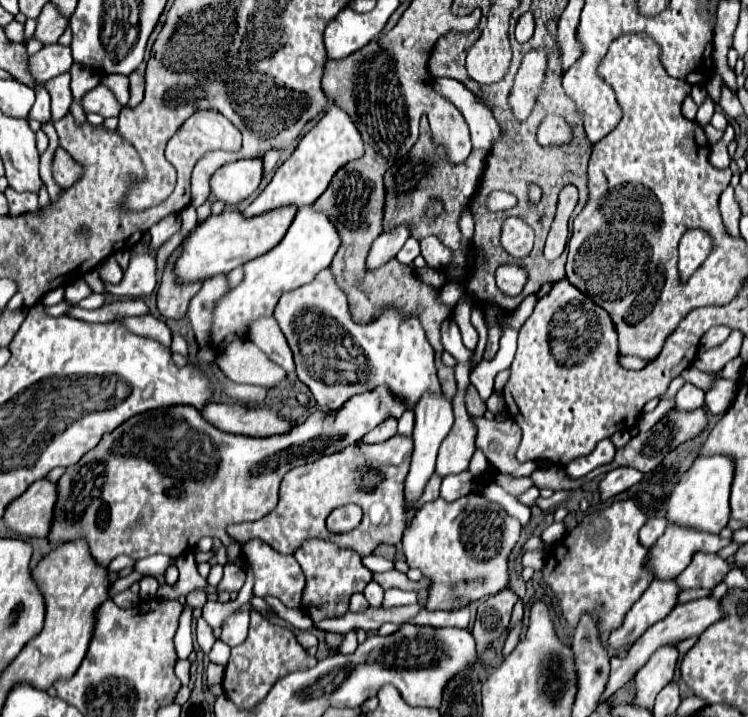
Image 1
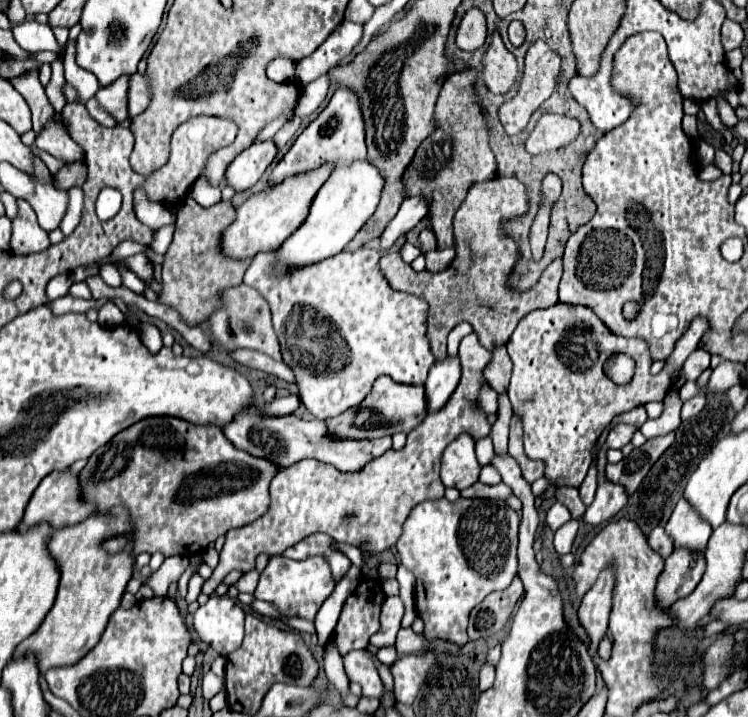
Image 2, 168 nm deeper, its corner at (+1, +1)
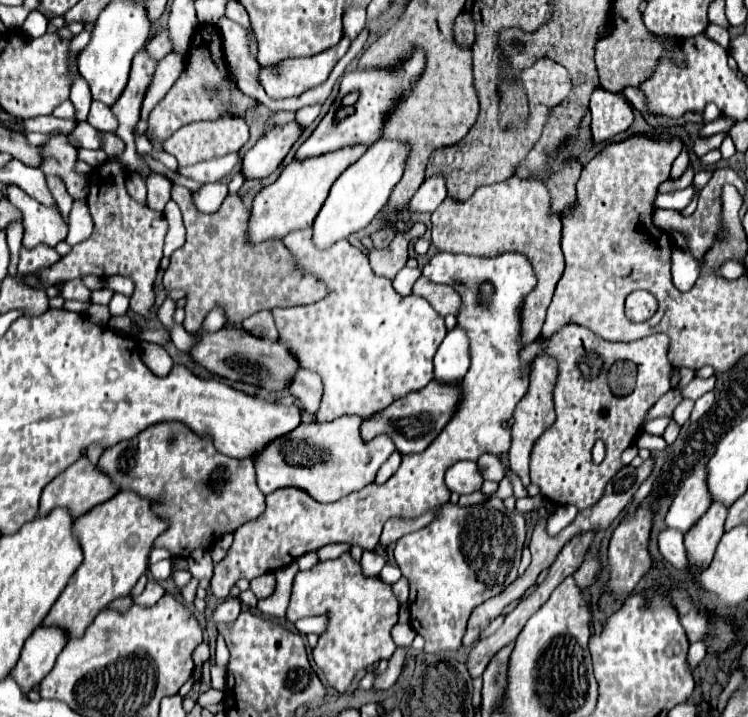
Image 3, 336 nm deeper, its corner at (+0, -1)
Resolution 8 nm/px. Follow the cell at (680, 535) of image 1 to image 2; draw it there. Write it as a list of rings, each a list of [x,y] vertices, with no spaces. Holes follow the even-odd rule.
[[[679,499],[665,525],[665,533],[673,539],[675,549],[683,547],[691,553],[705,553],[713,529],[691,507],[687,507],[683,499]]]

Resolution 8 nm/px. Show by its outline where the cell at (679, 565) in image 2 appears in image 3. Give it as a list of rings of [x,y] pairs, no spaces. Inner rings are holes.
[[[714,501],[710,509],[692,527],[692,531],[686,533],[684,543],[686,543],[688,559],[692,563],[688,571],[690,575],[698,575],[712,561],[716,545],[724,533],[724,519],[726,519],[726,505]]]

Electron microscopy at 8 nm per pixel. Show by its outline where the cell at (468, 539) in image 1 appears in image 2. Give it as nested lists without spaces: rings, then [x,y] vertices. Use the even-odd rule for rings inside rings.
[[[445,497],[437,501],[419,503],[403,525],[403,535],[397,541],[397,553],[401,565],[405,565],[415,577],[415,607],[425,621],[427,639],[447,639],[457,645],[467,643],[467,621],[475,605],[479,605],[489,593],[509,587],[517,575],[517,527],[519,515],[505,501],[489,499],[463,499],[449,503]]]

